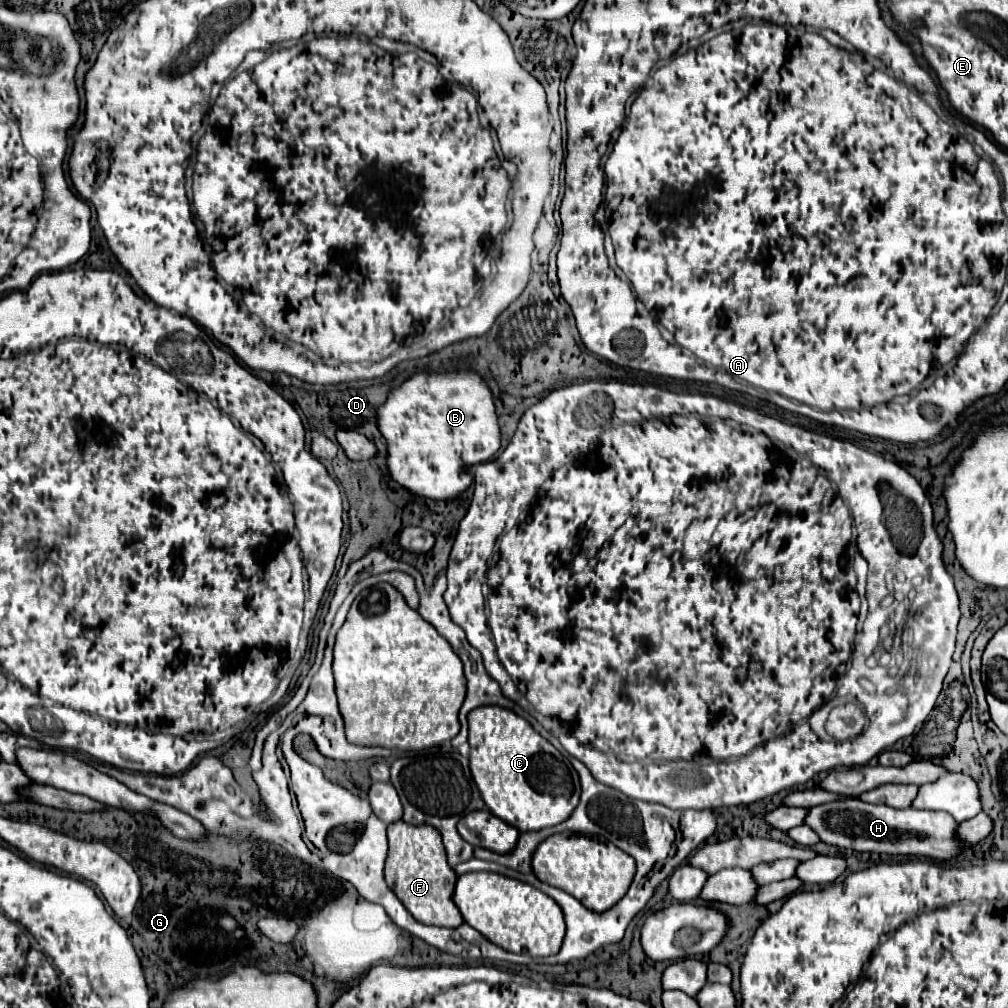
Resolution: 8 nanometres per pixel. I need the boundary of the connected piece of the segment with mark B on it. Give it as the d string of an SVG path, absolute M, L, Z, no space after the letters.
M473 372L455 374L415 374L395 388L387 402L379 406L379 430L387 442L387 468L393 480L417 496L433 500L449 500L459 496L471 484L471 468L487 462L501 446L501 434L495 416L495 404L487 384Z

